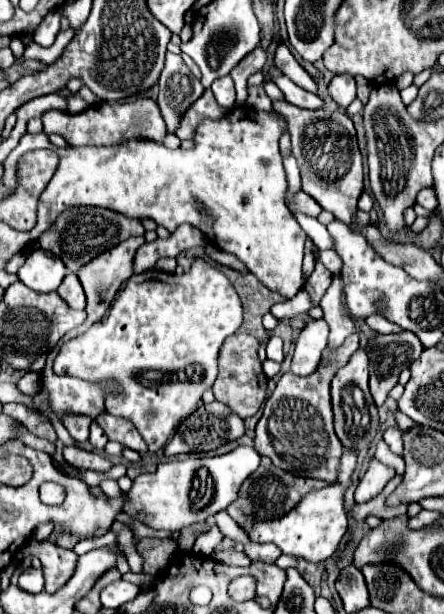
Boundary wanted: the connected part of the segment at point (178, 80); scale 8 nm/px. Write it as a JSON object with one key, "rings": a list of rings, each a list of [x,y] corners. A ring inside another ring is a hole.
{"rings":[[[168,53],[164,71],[160,75],[158,105],[160,105],[160,111],[168,125],[170,135],[176,133],[182,115],[202,93],[204,93],[202,83],[190,73],[182,57]]]}

